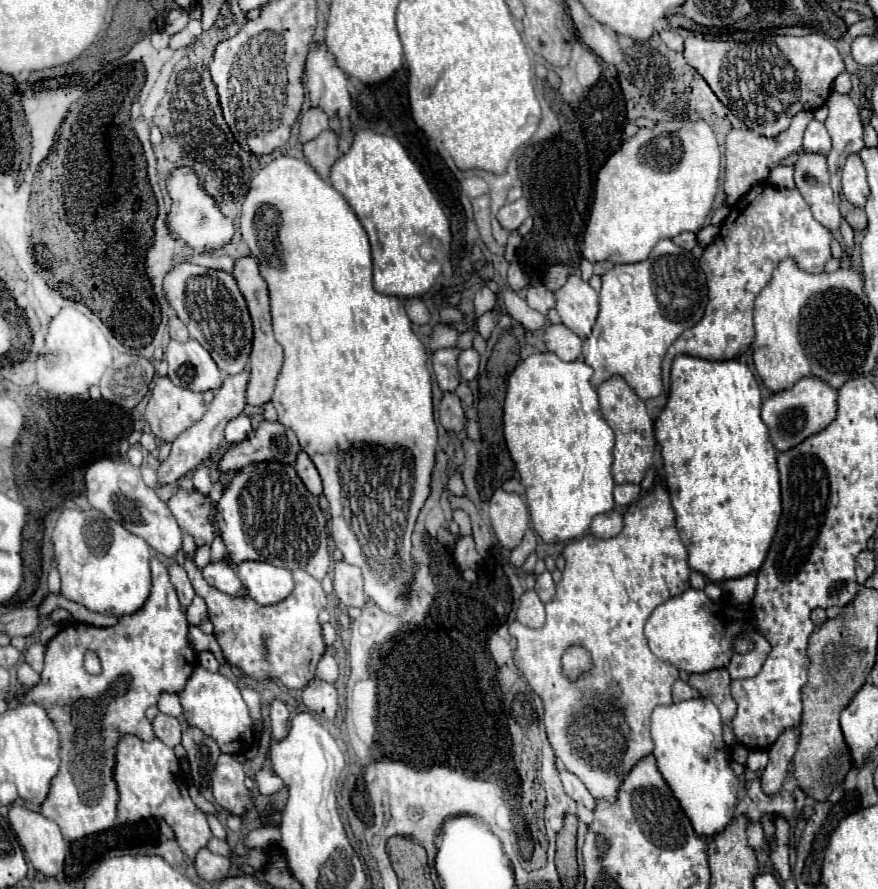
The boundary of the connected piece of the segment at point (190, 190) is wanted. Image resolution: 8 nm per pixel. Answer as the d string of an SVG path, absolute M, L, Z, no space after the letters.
M180 167L172 173L172 177L168 179L168 191L172 197L172 209L168 213L168 225L170 225L170 231L174 237L184 239L196 251L218 249L232 239L232 235L236 231L232 219L224 217L218 211L212 197L208 197L208 193L200 187L198 177L188 167Z

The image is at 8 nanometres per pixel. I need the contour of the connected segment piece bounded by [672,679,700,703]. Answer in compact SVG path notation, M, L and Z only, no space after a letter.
M678 679L672 687L672 699L678 703L684 699L692 699L692 697L700 697L700 693L696 689L692 689L688 683L684 683L682 679Z

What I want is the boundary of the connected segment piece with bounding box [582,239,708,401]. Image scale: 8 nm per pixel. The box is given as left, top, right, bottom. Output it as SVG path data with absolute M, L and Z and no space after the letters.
M670 239L658 241L646 261L612 267L602 275L600 313L582 347L584 361L594 369L590 383L598 387L602 381L620 375L642 401L658 397L662 393L660 363L668 347L682 331L702 319L706 303L704 271L690 251L680 249Z

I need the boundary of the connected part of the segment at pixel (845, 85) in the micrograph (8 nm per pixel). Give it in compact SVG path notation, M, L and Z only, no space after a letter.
M847 72L840 73L838 79L834 79L834 83L832 83L832 91L838 91L840 94L849 93L851 87L850 74Z

